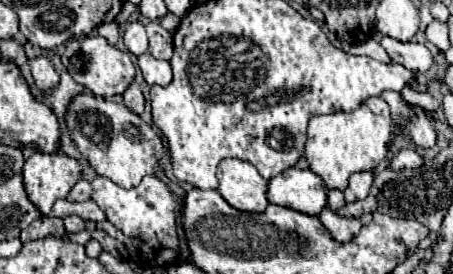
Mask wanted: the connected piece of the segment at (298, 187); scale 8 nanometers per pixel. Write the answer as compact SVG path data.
M286 169L268 183L268 201L306 215L318 215L326 207L326 185L310 169Z

